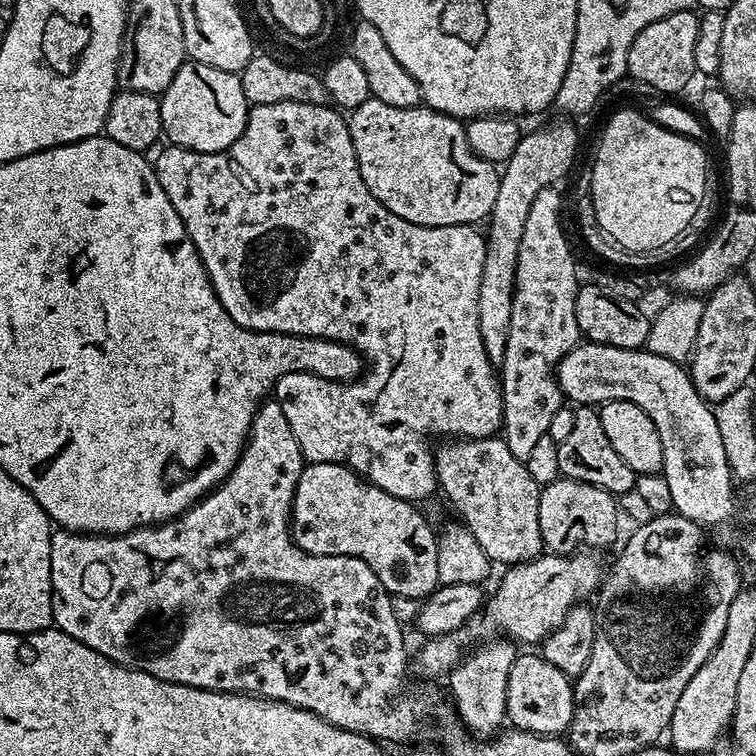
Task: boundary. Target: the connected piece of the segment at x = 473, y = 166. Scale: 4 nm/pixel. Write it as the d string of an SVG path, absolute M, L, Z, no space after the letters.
M369 98L362 106L351 109L347 122L362 182L366 182L370 194L374 194L386 210L398 214L398 218L418 226L476 226L479 220L487 221L491 217L494 198L498 198L500 172L497 165L478 158L478 154L470 150L464 124L457 117L435 112L427 106L399 108Z

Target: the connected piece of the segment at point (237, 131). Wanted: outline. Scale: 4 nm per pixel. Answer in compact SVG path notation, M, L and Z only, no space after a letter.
M186 62L174 74L174 82L166 86L159 97L162 110L163 135L169 136L178 148L195 152L221 152L244 133L250 107L243 93L243 82L235 72L218 70L214 66Z

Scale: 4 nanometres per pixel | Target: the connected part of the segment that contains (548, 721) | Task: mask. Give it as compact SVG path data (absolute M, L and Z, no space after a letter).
M517 655L506 682L506 720L511 727L539 736L560 736L571 728L575 709L574 684L567 674L545 660L543 655Z

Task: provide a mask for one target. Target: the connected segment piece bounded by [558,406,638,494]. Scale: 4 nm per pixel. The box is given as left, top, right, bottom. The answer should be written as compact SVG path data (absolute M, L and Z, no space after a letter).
M580 406L575 411L576 413L572 416L572 425L569 426L568 433L562 438L559 437L558 440L560 476L569 480L586 482L590 486L598 486L602 490L613 494L633 491L636 486L637 473L632 472L630 466L626 466L626 462L622 462L622 458L618 458L618 450L614 450L614 446L610 446L610 438L606 438L606 430L602 430L599 411L592 406Z

